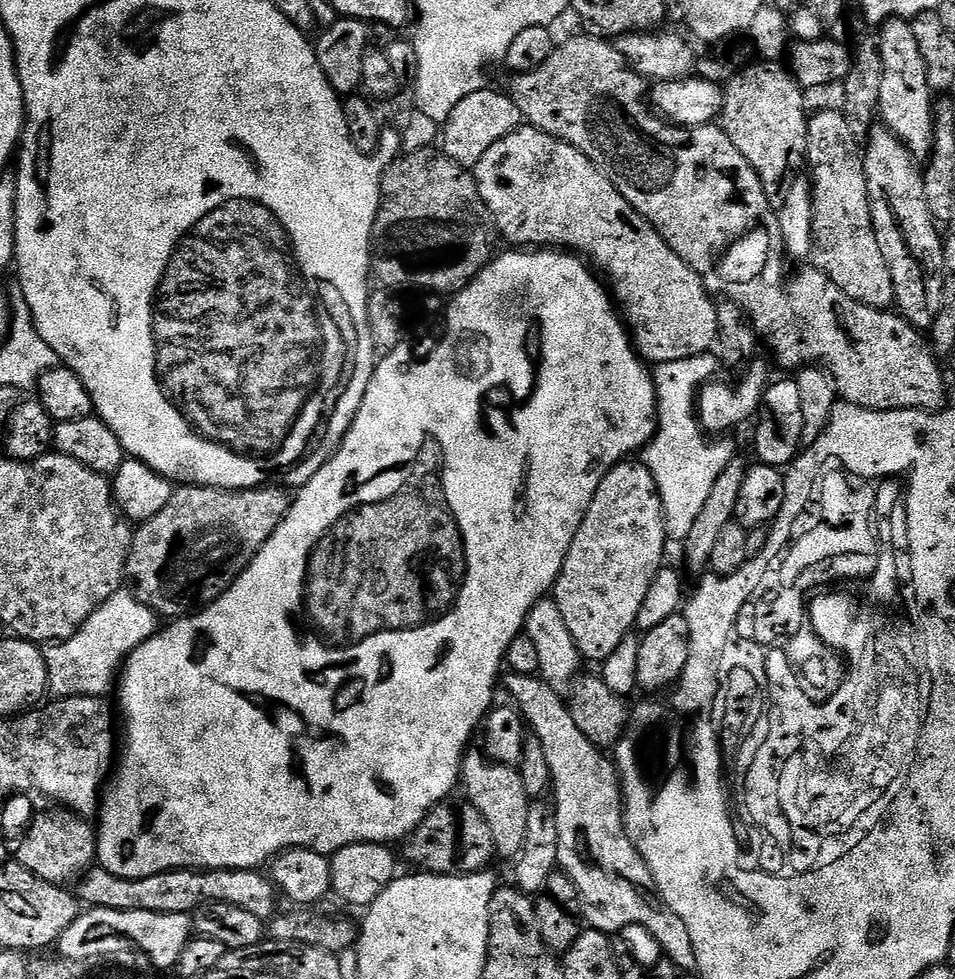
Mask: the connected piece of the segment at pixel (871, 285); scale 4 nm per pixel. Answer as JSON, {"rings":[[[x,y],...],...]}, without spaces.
{"rings":[[[843,111],[820,112],[809,119],[806,164],[810,172],[812,168],[811,267],[830,277],[834,286],[854,298],[854,302],[891,309],[896,302],[894,282],[874,234],[862,144],[850,130]]]}

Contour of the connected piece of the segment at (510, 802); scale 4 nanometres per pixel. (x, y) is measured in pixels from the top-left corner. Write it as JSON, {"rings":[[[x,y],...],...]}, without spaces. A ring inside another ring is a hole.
{"rings":[[[469,750],[465,752],[460,767],[459,783],[469,802],[476,807],[477,814],[484,819],[481,821],[483,827],[488,829],[495,855],[508,862],[515,861],[526,842],[526,814],[530,803],[519,771],[504,764],[492,763],[483,751]]]}

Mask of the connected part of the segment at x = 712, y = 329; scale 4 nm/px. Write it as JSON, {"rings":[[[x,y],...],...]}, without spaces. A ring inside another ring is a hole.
{"rings":[[[521,126],[516,131],[511,132],[506,138],[494,142],[494,146],[490,146],[490,150],[486,150],[486,154],[476,164],[474,175],[480,196],[484,200],[484,205],[492,211],[492,219],[496,221],[497,233],[503,239],[505,236],[512,243],[509,245],[551,246],[556,250],[567,250],[569,253],[583,258],[593,269],[603,273],[606,280],[606,275],[608,275],[609,281],[607,280],[607,283],[610,285],[611,295],[614,297],[615,303],[626,321],[626,327],[634,341],[634,347],[649,365],[655,366],[662,362],[678,362],[679,359],[694,358],[695,355],[713,351],[716,335],[718,334],[718,314],[716,313],[716,304],[708,291],[708,287],[705,286],[700,275],[690,265],[682,262],[682,258],[678,258],[678,254],[674,254],[674,250],[670,250],[668,243],[656,233],[656,227],[649,220],[644,220],[642,214],[638,214],[634,210],[634,206],[630,206],[630,202],[626,202],[626,198],[622,198],[622,194],[613,186],[610,178],[606,178],[606,174],[602,174],[598,170],[598,166],[594,166],[594,162],[590,162],[590,158],[586,158],[586,154],[582,154],[572,144],[555,140],[553,136],[546,134],[542,130],[531,126]]]}

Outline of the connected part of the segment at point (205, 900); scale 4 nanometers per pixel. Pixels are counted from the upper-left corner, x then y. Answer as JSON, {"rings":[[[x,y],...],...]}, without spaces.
{"rings":[[[93,867],[79,881],[78,896],[88,908],[110,910],[150,910],[150,914],[192,914],[205,904],[229,903],[241,910],[248,910],[260,921],[271,921],[277,915],[278,889],[260,870],[216,870],[205,872],[179,868],[173,872],[154,874],[141,880],[123,880],[106,869]]]}

